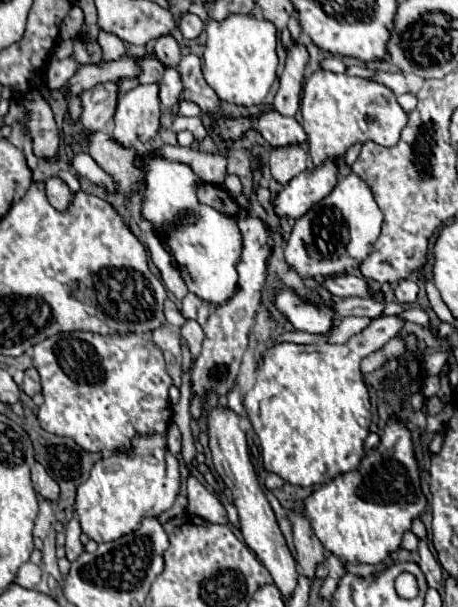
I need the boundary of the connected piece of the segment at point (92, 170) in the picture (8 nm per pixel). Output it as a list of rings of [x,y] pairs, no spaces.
[[[79,153],[79,155],[73,159],[73,169],[75,169],[81,177],[89,179],[91,183],[103,187],[107,193],[117,193],[117,183],[115,183],[115,179],[113,179],[107,171],[103,171],[103,169],[91,159],[91,155]]]

